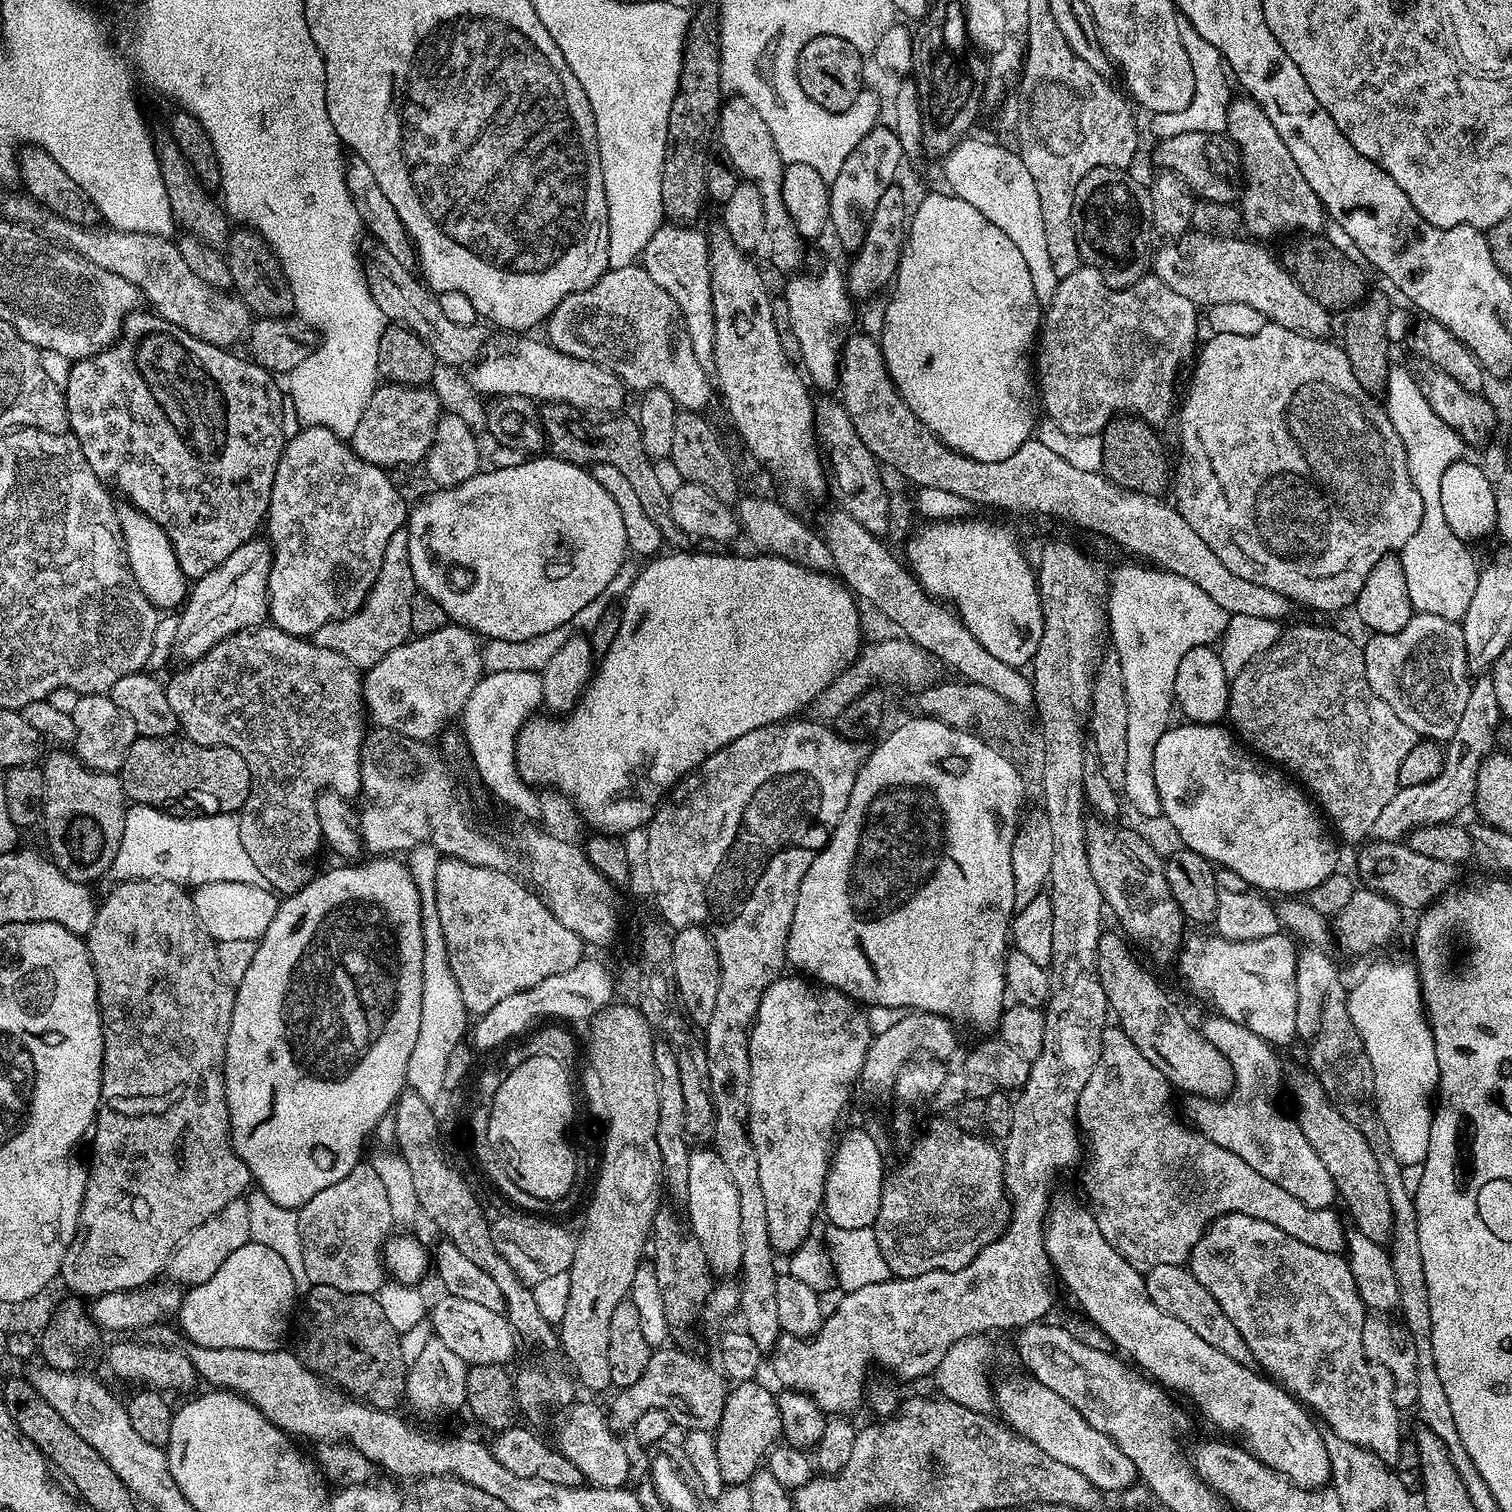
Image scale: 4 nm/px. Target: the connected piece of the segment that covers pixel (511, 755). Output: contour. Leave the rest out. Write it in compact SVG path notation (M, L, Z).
M502 670L481 675L462 713L462 735L467 753L476 762L476 770L489 790L508 808L524 816L541 815L542 800L520 777L516 755L516 736L526 721L541 707L542 678L530 670Z

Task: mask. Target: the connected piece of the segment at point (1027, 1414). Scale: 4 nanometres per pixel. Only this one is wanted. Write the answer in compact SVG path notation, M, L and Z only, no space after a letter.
M1019 1375L1006 1377L994 1388L995 1407L1000 1407L999 1415L1013 1432L1034 1442L1034 1446L1050 1454L1054 1462L1062 1462L1078 1470L1078 1474L1082 1474L1082 1478L1100 1489L1101 1493L1120 1494L1137 1483L1138 1475L1134 1462L1130 1462L1130 1458L1122 1454L1120 1447L1110 1437L1091 1428L1086 1418L1082 1418L1082 1414L1078 1414L1078 1410L1070 1406L1070 1402L1066 1402L1052 1390L1046 1390L1046 1386L1027 1375Z

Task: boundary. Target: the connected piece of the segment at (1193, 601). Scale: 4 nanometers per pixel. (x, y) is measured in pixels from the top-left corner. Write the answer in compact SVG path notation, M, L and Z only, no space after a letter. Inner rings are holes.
M1143 564L1144 566L1122 566L1120 567L1116 572L1115 570L1111 573L1110 576L1110 585L1109 585L1109 595L1106 602L1106 610L1110 619L1110 632L1112 635L1112 632L1114 634L1114 644L1116 648L1114 648L1114 654L1119 658L1119 664L1122 666L1122 676L1123 676L1123 682L1125 683L1126 687L1126 704L1127 704L1127 738L1126 738L1126 778L1124 779L1124 786L1122 789L1123 795L1126 797L1128 795L1128 800L1130 803L1132 803L1132 808L1134 811L1137 812L1140 816L1157 816L1159 817L1161 815L1160 810L1160 799L1158 798L1158 786L1154 786L1154 746L1158 746L1158 738L1162 738L1162 734L1164 733L1164 729L1169 727L1171 725L1172 720L1170 720L1170 712L1171 710L1174 710L1174 684L1176 680L1176 673L1178 671L1178 664L1180 664L1180 661L1182 660L1182 657L1188 652L1189 650L1192 650L1194 647L1200 647L1200 646L1207 646L1207 645L1213 645L1216 643L1215 641L1224 633L1224 650L1222 649L1222 657L1223 662L1225 666L1225 674L1228 677L1237 676L1238 673L1240 673L1241 670L1249 663L1251 660L1256 659L1257 656L1260 655L1261 652L1264 651L1265 648L1273 648L1276 644L1276 641L1280 639L1282 635L1282 628L1277 621L1274 620L1267 620L1266 618L1250 618L1247 614L1238 614L1237 616L1231 617L1229 613L1226 610L1222 609L1222 606L1219 606L1218 602L1215 602L1214 598L1211 598L1210 595L1205 594L1202 589L1199 588L1199 586L1195 585L1194 582L1190 582L1188 578L1182 578L1181 575L1176 575L1173 572L1167 572L1164 569L1160 569L1156 566L1149 566L1146 564Z

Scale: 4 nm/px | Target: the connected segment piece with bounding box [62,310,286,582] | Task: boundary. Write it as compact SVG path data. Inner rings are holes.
M134 311L124 319L124 327L112 347L88 356L85 360L77 360L67 369L68 381L62 385L64 405L68 411L67 427L78 438L82 446L82 454L86 454L86 462L90 462L94 474L105 482L112 476L112 472L108 472L108 460L124 460L124 464L132 464L132 460L140 460L140 468L144 468L144 460L152 460L152 456L128 456L128 452L112 452L112 444L108 444L108 436L120 436L120 432L116 432L120 424L124 424L124 436L140 436L140 440L148 436L144 444L152 444L152 432L156 432L156 436L164 436L164 444L168 444L168 472L148 472L148 468L144 468L144 472L116 472L116 476L120 476L119 491L128 499L125 501L131 507L149 516L154 522L158 522L158 526L162 526L162 530L170 538L182 574L189 581L195 582L210 574L210 570L222 566L222 562L226 562L226 558L230 558L230 554L234 554L238 546L253 539L259 533L256 532L259 528L261 531L268 515L270 490L274 486L274 470L278 470L280 455L286 443L286 431L284 432L286 400L285 397L284 400L280 397L280 388L272 381L275 380L273 373L266 371L255 360L251 358L243 360L242 357L235 356L235 351L220 348L217 344L208 344L205 340L199 340L197 336L191 336L186 330L174 326L169 320L163 320L151 311L148 311L149 313L144 311ZM164 412L168 412L168 416L172 416L176 424L164 424Z

